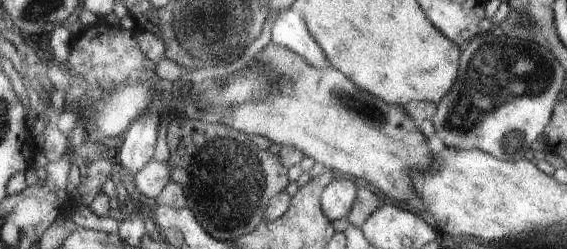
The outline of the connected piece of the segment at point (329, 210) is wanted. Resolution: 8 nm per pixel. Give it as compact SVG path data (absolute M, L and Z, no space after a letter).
M332 179L329 185L319 194L320 208L330 221L345 217L352 208L357 188L347 179Z

